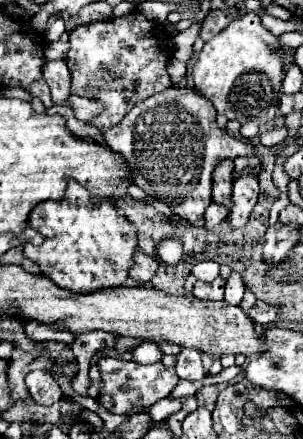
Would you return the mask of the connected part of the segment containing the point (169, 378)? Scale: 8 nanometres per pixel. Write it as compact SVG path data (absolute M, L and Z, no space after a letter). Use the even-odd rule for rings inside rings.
M100 358L98 368L104 382L104 388L100 390L100 396L98 396L98 404L104 406L112 414L124 414L124 416L146 412L158 400L170 396L170 392L176 388L180 380L174 368L166 368L162 362L144 366L138 362L124 362L120 358ZM122 384L132 390L122 390Z

